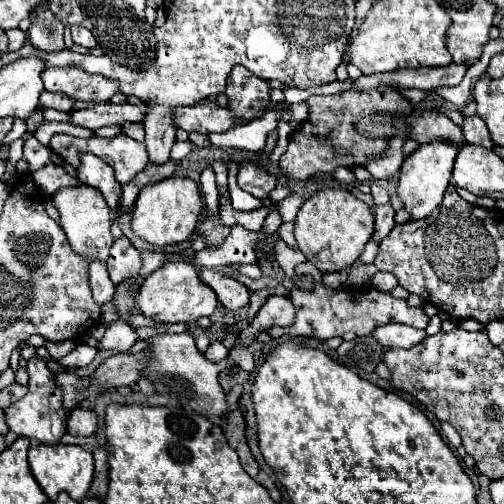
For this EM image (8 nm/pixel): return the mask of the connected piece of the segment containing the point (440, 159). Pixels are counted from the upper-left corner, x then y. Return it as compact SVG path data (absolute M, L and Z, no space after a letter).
M431 141L419 145L417 151L405 157L399 171L401 177L399 177L397 193L403 199L405 209L411 213L411 219L427 217L443 201L443 193L451 181L451 169L457 153L459 153L459 145L453 141Z

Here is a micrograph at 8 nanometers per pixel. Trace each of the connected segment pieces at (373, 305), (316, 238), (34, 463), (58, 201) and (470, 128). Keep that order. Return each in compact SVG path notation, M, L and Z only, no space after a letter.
M315 283L313 289L303 289L293 285L289 299L295 305L295 323L291 325L291 335L305 335L315 339L331 339L353 331L355 335L371 335L375 327L385 323L411 325L415 329L425 329L429 317L421 307L409 307L407 299L397 299L391 293L377 289L331 289L323 283Z
M323 189L313 193L299 209L295 219L295 241L307 261L311 261L321 273L343 271L351 267L365 249L365 243L373 235L375 217L367 203L357 199L347 189Z
M35 445L29 449L29 467L49 501L55 501L61 491L69 493L71 499L83 499L93 479L93 455L81 445Z
M89 185L65 187L53 195L53 203L61 215L61 227L67 235L71 247L75 249L75 253L79 253L81 257L85 257L89 261L95 261L95 259L105 261L109 257L109 249L113 245L113 237L109 231L111 221L113 221L113 211L107 207L99 189L89 187Z
M477 115L465 117L465 141L481 145L485 149L493 149L493 141L487 131L487 125Z

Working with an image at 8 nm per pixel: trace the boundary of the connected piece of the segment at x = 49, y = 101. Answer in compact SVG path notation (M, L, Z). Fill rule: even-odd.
M43 91L41 97L39 97L39 103L45 105L45 107L53 107L57 111L71 111L75 101L65 95L65 93L49 93L49 91Z

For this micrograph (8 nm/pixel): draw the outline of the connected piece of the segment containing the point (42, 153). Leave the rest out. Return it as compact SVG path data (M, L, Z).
M33 135L25 139L23 145L23 159L29 163L29 175L41 167L45 167L49 163L49 155L51 151L47 147L43 147Z

